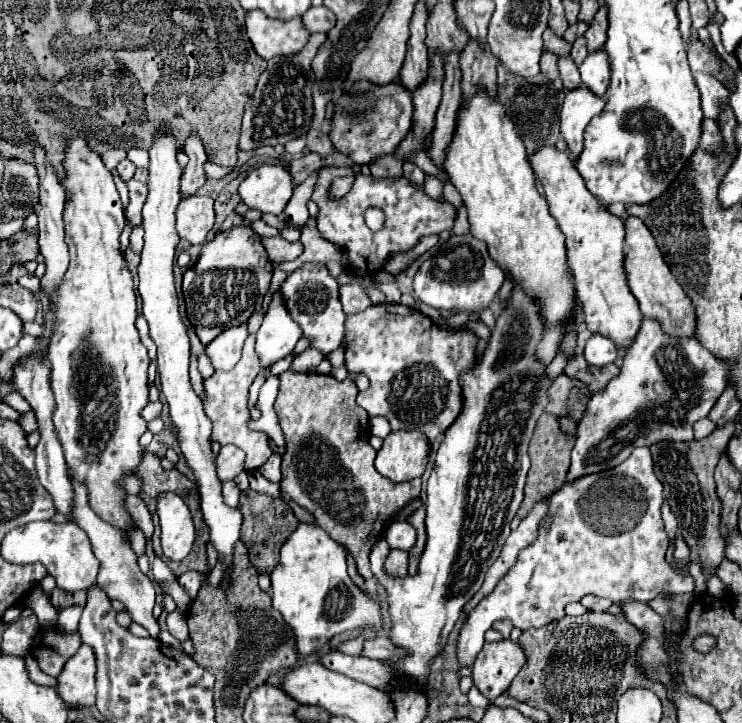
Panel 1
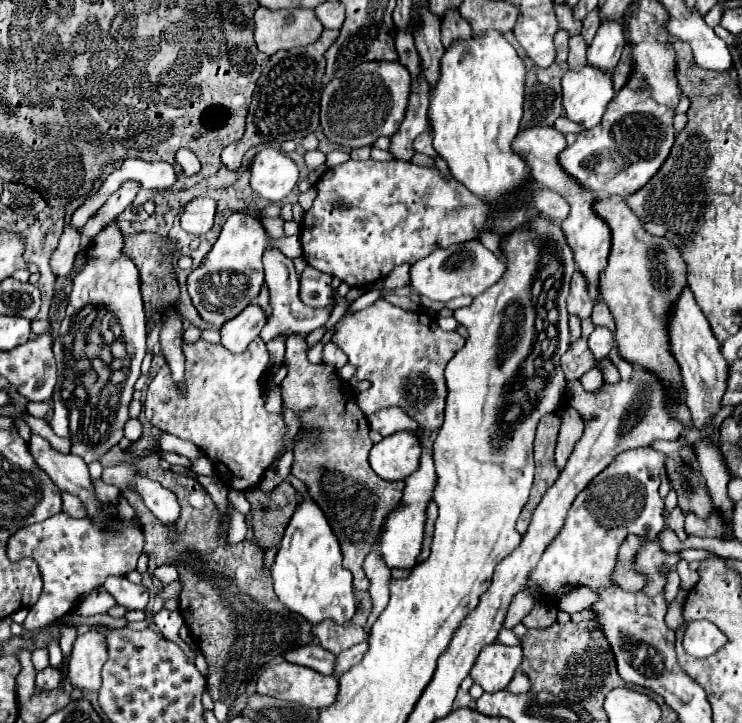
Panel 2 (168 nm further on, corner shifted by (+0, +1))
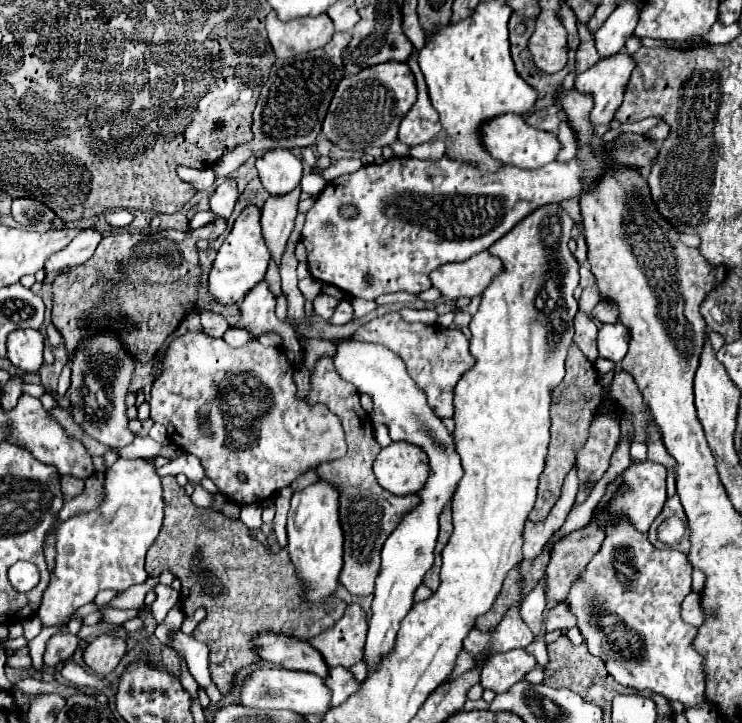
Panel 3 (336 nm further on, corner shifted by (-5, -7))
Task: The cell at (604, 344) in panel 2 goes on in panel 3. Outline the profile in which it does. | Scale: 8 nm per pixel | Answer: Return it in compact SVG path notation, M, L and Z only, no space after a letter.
M621 322L603 324L599 328L597 346L599 346L601 358L607 358L613 364L619 364L627 354L627 344L629 344L629 330Z

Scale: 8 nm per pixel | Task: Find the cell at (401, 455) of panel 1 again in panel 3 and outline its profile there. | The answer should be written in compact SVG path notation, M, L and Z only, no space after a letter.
M393 442L373 464L379 484L393 494L417 494L429 478L429 458L419 446Z

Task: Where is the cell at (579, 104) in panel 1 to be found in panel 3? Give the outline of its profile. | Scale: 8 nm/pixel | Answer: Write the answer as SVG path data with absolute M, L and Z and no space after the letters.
M625 50L601 58L593 68L577 74L575 88L593 96L595 106L591 110L593 124L609 124L623 102L625 86L635 68L635 60Z

